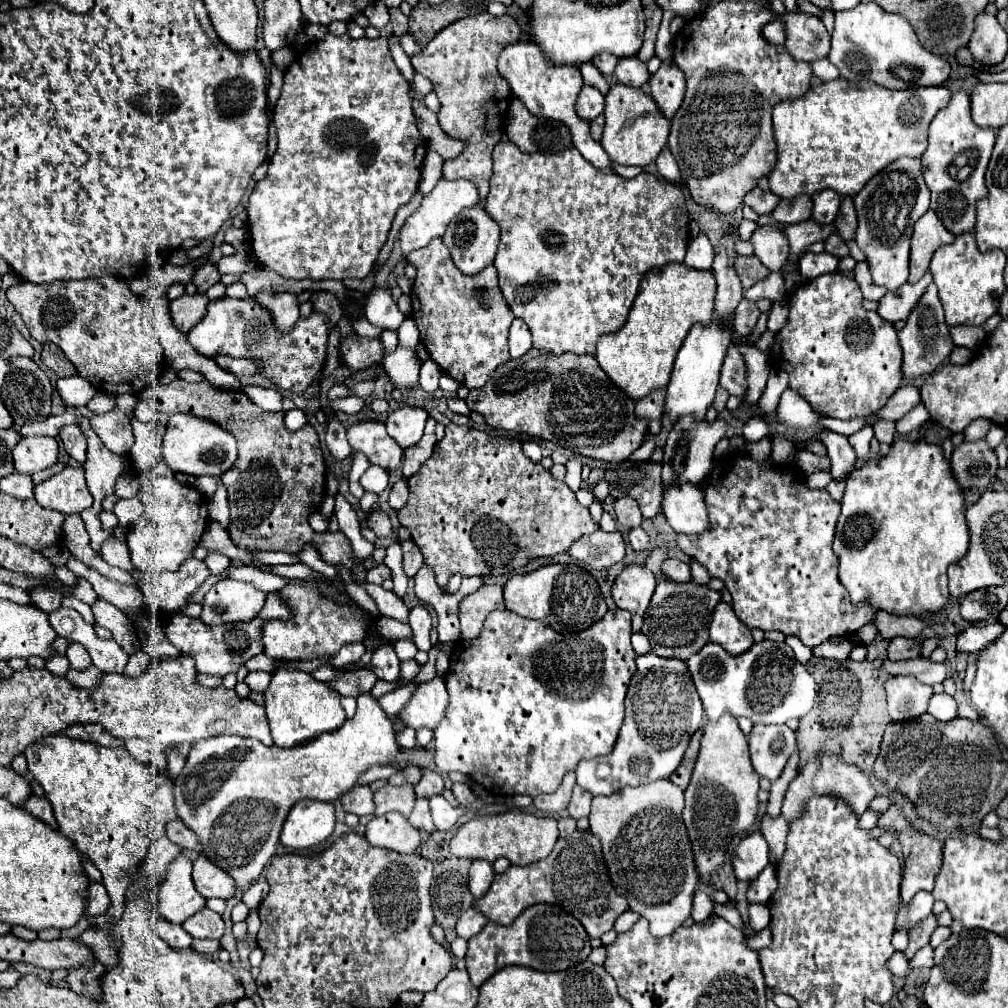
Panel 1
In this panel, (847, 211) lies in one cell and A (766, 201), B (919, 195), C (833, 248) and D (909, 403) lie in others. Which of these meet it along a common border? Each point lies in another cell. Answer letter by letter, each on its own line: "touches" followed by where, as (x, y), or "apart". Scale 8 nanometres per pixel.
A: apart
B: touches (856, 217)
C: touches (840, 235)
D: apart

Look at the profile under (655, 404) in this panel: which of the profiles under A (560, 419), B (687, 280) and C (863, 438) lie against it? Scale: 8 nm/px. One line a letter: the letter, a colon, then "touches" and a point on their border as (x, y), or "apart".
A: touches (637, 413)
B: touches (649, 393)
C: apart

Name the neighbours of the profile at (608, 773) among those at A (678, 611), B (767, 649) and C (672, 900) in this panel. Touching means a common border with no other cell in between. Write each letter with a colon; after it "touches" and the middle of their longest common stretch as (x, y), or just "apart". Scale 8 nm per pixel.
A: touches (666, 656)
B: touches (695, 689)
C: touches (630, 786)

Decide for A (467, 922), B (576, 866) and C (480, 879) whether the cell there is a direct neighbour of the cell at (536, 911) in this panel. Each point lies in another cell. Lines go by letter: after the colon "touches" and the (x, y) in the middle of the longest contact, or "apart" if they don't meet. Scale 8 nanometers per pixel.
A: touches (478, 932)
B: touches (549, 904)
C: apart

